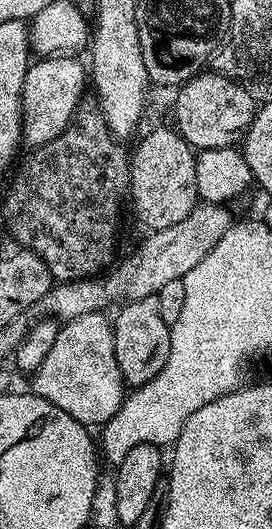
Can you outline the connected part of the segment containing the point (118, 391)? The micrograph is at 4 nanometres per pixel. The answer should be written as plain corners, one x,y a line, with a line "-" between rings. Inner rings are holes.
105,313
85,314
69,319
59,329
56,344
48,348
48,356
32,375
33,393
56,404
68,416
83,422
87,428
101,428
120,408
128,387
116,364
114,328

